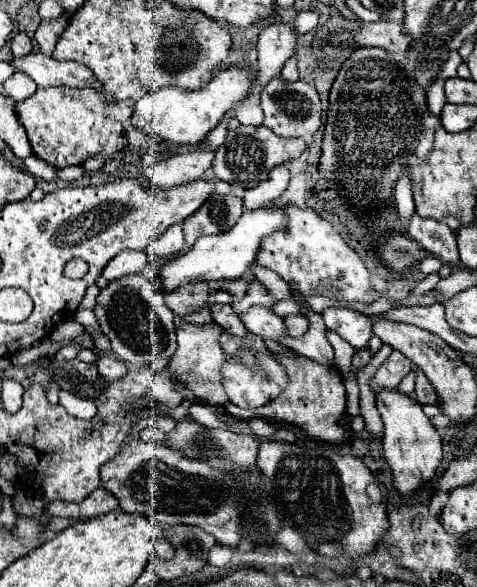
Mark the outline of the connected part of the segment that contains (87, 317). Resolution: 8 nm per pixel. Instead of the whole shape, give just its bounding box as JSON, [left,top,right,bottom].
[74,308,102,334]

